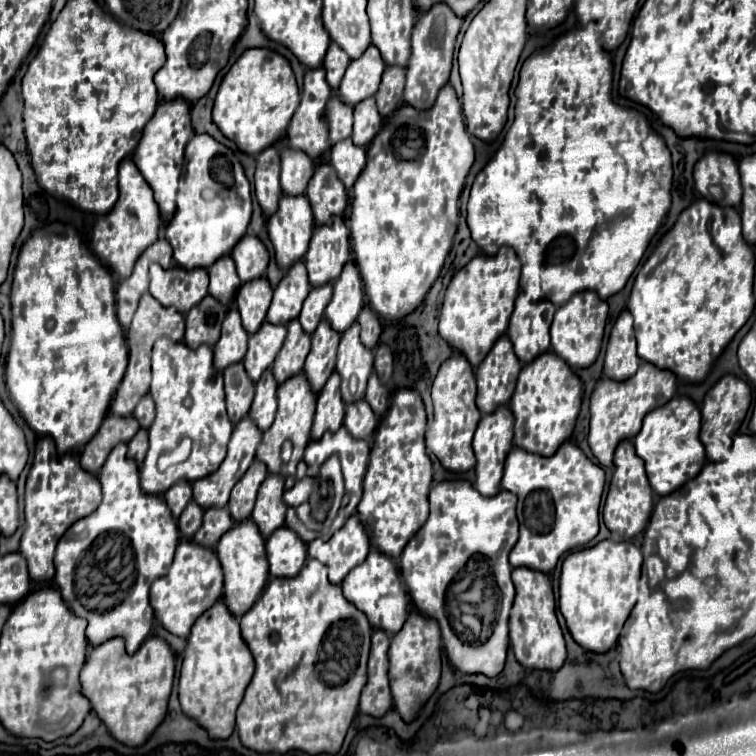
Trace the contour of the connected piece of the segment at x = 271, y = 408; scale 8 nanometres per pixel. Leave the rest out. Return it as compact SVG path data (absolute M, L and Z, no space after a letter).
M271 368L263 372L259 382L255 384L255 398L249 410L249 416L255 420L259 430L267 430L273 424L275 412L277 412L277 380L271 374Z

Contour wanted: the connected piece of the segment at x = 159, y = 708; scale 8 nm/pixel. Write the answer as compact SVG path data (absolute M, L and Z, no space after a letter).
M149 636L133 656L125 652L123 638L111 638L91 648L81 670L81 684L91 708L103 720L113 738L127 746L139 746L165 718L173 674L175 656L163 638Z

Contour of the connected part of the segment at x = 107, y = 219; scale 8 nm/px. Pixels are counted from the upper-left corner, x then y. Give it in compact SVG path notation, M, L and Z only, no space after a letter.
M125 158L119 164L119 200L107 214L101 214L97 218L93 228L91 248L95 256L101 258L101 262L123 280L131 276L135 260L159 238L161 226L163 226L163 218L153 198L151 186L145 182L135 162L131 158Z

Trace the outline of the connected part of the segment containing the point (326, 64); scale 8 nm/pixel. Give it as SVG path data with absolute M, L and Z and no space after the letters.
M331 42L329 50L325 54L325 60L323 60L323 68L327 72L327 82L333 90L339 88L339 82L347 70L349 62L351 62L351 58L347 56L347 52L343 52L343 48L339 48L339 44Z

